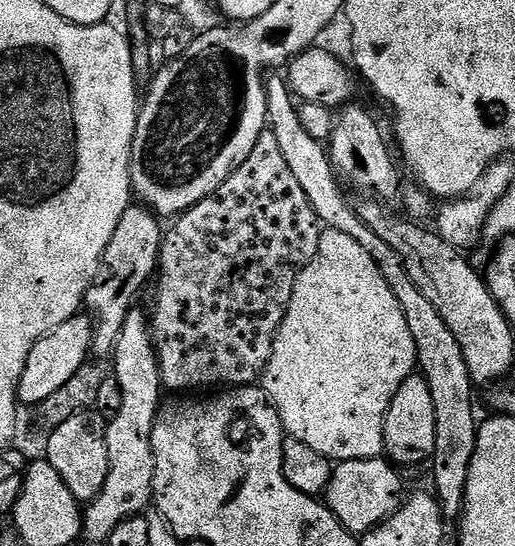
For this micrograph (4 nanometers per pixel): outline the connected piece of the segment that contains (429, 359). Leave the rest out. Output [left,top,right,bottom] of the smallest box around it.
[264,73,479,520]

